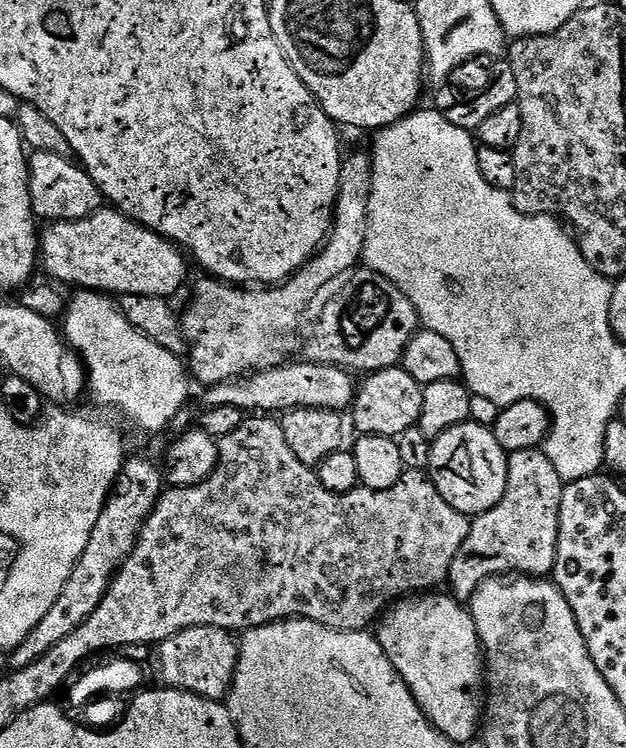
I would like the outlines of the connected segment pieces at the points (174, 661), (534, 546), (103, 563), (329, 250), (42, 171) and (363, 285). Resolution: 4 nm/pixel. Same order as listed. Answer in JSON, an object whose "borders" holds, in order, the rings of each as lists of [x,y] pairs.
{"borders":[[[[194,626],[166,638],[158,646],[160,652],[160,676],[173,684],[180,692],[193,692],[203,700],[223,701],[232,691],[232,680],[240,661],[240,645],[237,637],[227,628]]],[[[540,448],[511,453],[508,458],[508,489],[502,502],[471,521],[466,542],[462,542],[462,550],[450,566],[447,583],[452,584],[451,595],[461,602],[471,601],[481,584],[501,574],[519,573],[524,578],[551,577],[556,571],[556,555],[560,541],[560,507],[565,487],[566,481],[558,474],[558,470],[554,470],[554,462],[550,462],[550,458]]],[[[140,458],[123,465],[122,472],[126,480],[128,476],[129,482],[140,488],[117,486],[108,493],[108,501],[102,506],[102,514],[98,522],[94,522],[94,534],[90,534],[90,542],[86,542],[82,558],[78,558],[66,586],[62,586],[58,602],[54,602],[54,606],[46,610],[46,618],[42,618],[42,622],[38,622],[38,626],[34,626],[34,630],[30,630],[26,638],[22,638],[19,646],[11,649],[10,664],[13,669],[30,666],[30,662],[38,662],[38,658],[50,654],[50,650],[54,650],[54,646],[58,646],[62,638],[70,638],[70,634],[74,634],[74,630],[78,630],[78,626],[82,626],[82,622],[86,622],[86,618],[90,618],[90,614],[98,610],[98,602],[102,602],[107,594],[112,579],[124,565],[124,559],[140,541],[142,526],[150,518],[154,506],[165,491],[166,476],[161,467],[159,470],[154,463]]],[[[367,155],[352,156],[349,160],[347,157],[340,165],[340,189],[332,215],[332,231],[324,247],[308,263],[283,284],[260,286],[255,290],[248,286],[225,284],[215,278],[204,278],[197,286],[188,309],[180,316],[184,343],[187,351],[192,351],[190,376],[195,383],[197,380],[203,386],[224,384],[227,380],[289,363],[288,355],[298,348],[296,335],[304,324],[304,311],[361,263],[366,246],[371,193],[371,159]]],[[[32,152],[28,169],[28,189],[32,199],[32,214],[41,221],[48,220],[44,222],[85,220],[102,208],[100,188],[79,163],[66,156]]],[[[371,270],[360,271],[353,271],[339,285],[340,292],[333,291],[323,301],[324,309],[321,310],[308,341],[305,344],[303,341],[302,344],[305,361],[333,364],[346,368],[353,374],[381,372],[395,368],[403,361],[408,344],[421,331],[420,315],[410,298],[406,298],[406,294],[402,294],[402,290],[394,286],[394,282]]]]}

